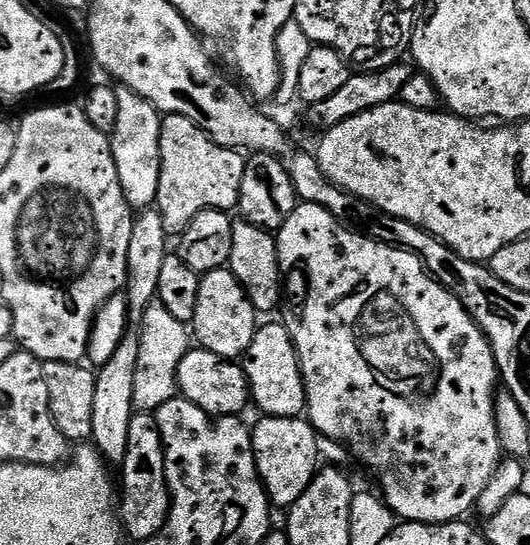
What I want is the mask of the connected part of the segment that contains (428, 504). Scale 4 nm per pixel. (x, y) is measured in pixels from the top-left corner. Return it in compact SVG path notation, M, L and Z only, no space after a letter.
M299 202L277 233L280 273L300 272L307 276L303 301L292 312L281 316L281 322L287 327L291 341L295 343L295 353L299 355L299 369L307 395L306 419L320 437L328 436L329 439L344 444L375 475L382 499L400 521L413 524L450 524L458 521L466 517L463 515L470 508L472 511L478 505L479 496L501 463L501 445L495 421L497 369L494 351L487 335L475 324L474 318L467 313L454 294L443 288L427 271L421 257L394 243L382 244L379 240L358 236L342 226L344 225L328 209Z

